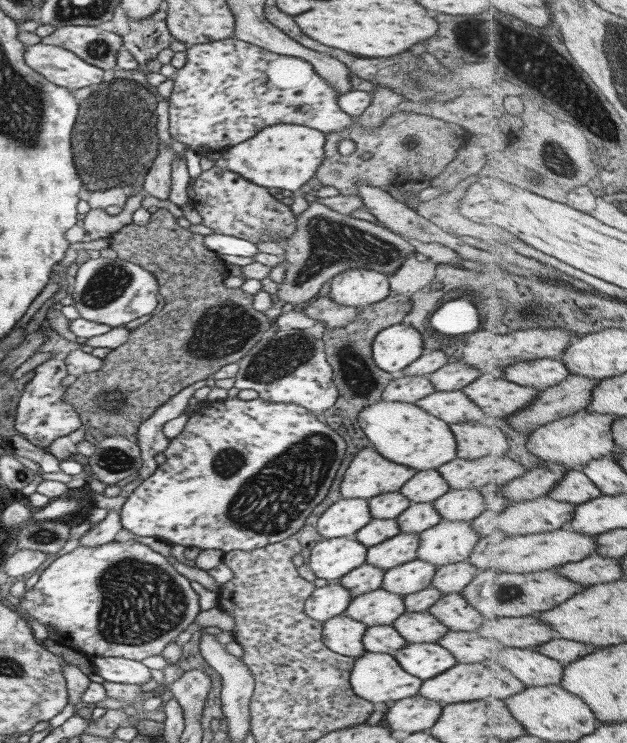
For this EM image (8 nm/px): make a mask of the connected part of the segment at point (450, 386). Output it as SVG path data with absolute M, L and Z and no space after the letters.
M450 360L438 370L431 372L426 378L433 383L435 391L462 390L464 386L481 376L480 371L468 366L461 360Z

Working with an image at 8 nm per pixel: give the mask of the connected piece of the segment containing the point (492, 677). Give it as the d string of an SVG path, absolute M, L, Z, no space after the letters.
M493 659L487 662L455 663L445 672L430 679L422 680L418 694L433 699L443 708L447 704L474 701L484 698L506 699L526 689L525 683L519 680L509 669Z

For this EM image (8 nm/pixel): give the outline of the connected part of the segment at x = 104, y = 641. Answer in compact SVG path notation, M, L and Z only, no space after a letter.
M129 539L89 547L79 545L71 552L51 557L35 585L19 599L19 608L45 628L53 628L57 632L53 637L57 644L74 649L88 659L113 657L140 661L161 654L165 645L179 632L191 629L200 612L197 600L189 581L177 573L164 556Z

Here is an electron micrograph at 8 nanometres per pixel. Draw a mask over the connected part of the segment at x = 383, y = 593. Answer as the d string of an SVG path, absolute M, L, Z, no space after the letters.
M379 587L353 597L343 614L366 627L391 625L405 611L403 597Z

